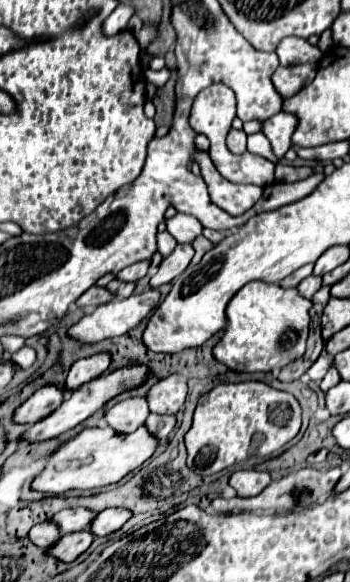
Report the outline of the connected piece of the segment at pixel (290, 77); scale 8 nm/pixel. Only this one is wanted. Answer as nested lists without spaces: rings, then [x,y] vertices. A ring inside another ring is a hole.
[[[297,64],[297,66],[279,66],[273,74],[273,86],[283,96],[289,98],[297,94],[303,86],[313,82],[317,74],[317,64]]]

